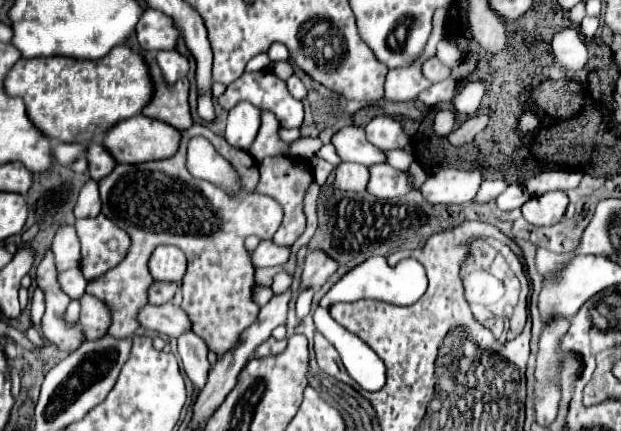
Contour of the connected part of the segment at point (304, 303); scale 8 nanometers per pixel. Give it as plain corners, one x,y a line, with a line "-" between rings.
305,289
303,293
299,293
297,297
297,303
295,303
295,313
299,319
305,319
311,311
311,297
313,297
313,291
311,289

